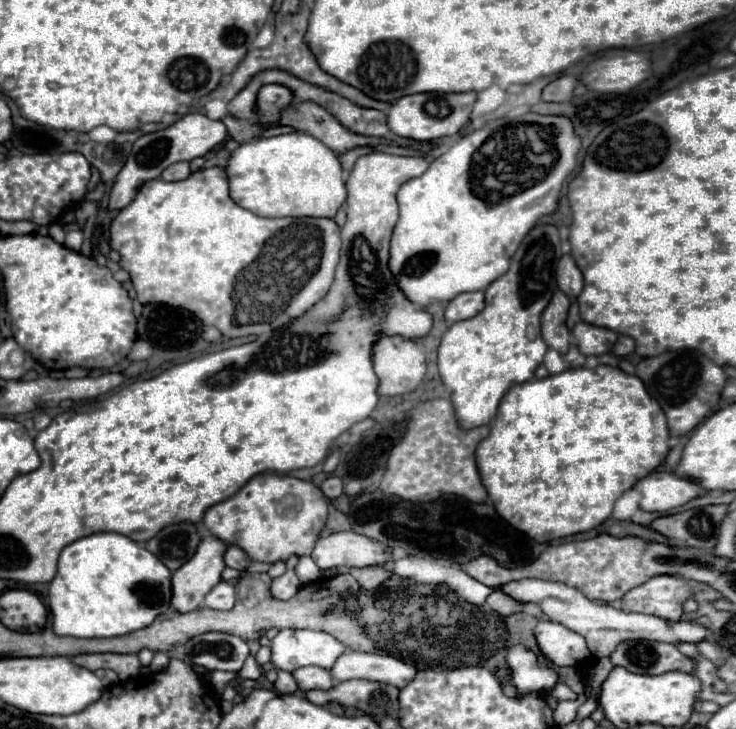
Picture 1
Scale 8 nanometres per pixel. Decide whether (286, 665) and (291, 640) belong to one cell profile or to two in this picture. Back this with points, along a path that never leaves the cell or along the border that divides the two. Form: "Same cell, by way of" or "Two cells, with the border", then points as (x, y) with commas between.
Same cell, by way of (283, 653)

